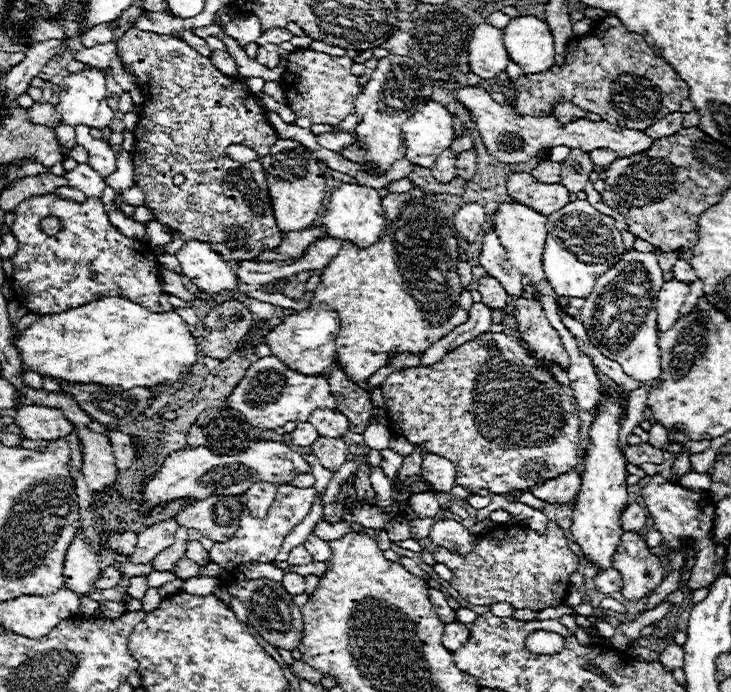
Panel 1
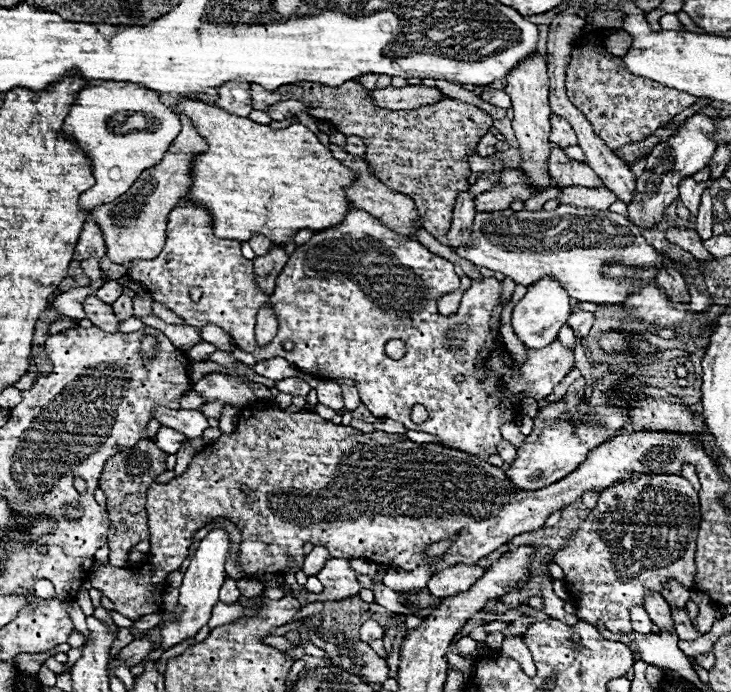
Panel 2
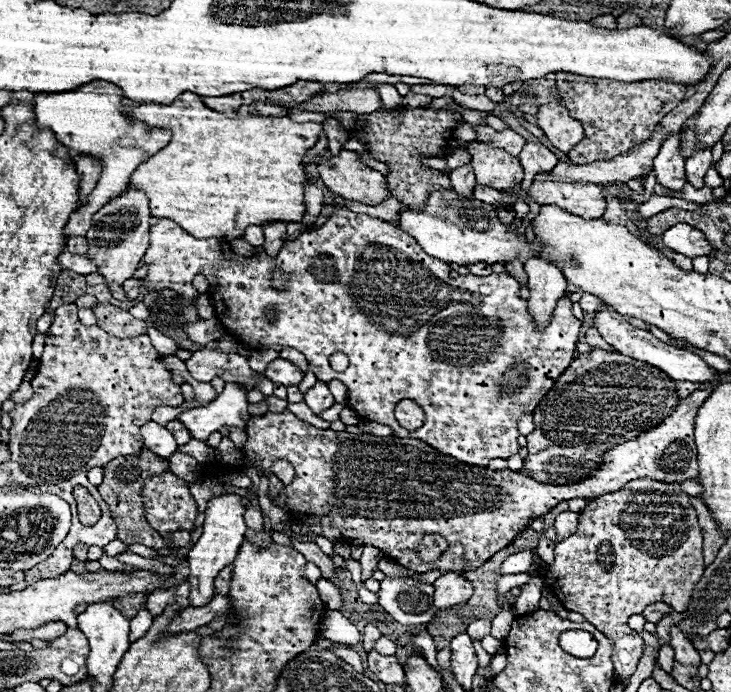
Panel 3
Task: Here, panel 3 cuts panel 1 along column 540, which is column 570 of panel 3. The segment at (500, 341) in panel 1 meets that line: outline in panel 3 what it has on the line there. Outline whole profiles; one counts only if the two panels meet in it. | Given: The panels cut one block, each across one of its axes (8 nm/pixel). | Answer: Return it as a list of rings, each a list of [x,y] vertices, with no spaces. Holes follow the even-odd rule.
[[[594,348],[588,358],[574,358],[570,368],[558,378],[554,388],[542,398],[542,402],[534,410],[536,430],[526,436],[528,440],[528,456],[524,458],[524,468],[530,478],[542,484],[572,484],[584,480],[590,472],[598,468],[598,458],[602,452],[608,452],[620,440],[632,440],[642,434],[646,428],[654,428],[660,424],[670,412],[674,412],[678,404],[674,380],[670,380],[664,372],[652,372],[650,364],[634,362],[628,364],[628,358],[622,354],[612,354],[600,348]]]

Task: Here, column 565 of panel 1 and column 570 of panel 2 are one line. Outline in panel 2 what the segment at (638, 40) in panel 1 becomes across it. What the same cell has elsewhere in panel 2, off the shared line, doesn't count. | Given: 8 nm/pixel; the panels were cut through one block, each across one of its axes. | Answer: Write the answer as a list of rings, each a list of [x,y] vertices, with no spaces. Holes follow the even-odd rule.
[[[604,30],[584,34],[572,48],[572,60],[566,72],[566,92],[570,102],[590,120],[596,136],[606,142],[608,148],[618,150],[632,142],[642,142],[650,132],[656,132],[662,124],[672,120],[678,112],[694,104],[694,96],[676,92],[654,80],[634,76],[618,64],[616,56],[604,48]]]

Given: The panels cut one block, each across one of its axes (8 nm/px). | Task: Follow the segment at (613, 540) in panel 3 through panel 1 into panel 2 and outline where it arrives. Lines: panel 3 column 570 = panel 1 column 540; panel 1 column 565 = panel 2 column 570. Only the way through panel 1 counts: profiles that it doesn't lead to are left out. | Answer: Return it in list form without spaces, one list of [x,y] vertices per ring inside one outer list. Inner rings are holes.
[[[642,474],[608,486],[600,492],[596,508],[572,532],[568,546],[562,548],[554,562],[564,570],[566,590],[576,604],[578,620],[602,624],[612,632],[630,632],[630,608],[644,606],[644,596],[650,592],[662,594],[668,580],[678,580],[684,588],[694,590],[694,550],[698,538],[698,492],[690,482],[676,474]]]

